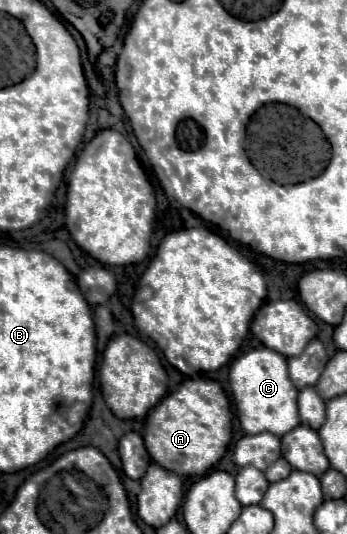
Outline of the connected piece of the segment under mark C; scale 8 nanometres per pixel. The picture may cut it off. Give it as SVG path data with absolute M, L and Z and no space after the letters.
M255 348L247 354L241 354L239 358L233 360L231 370L229 370L229 386L233 392L233 400L237 406L237 416L241 422L241 428L247 434L261 434L263 430L267 430L269 434L275 436L283 436L287 434L287 430L293 430L299 424L299 412L297 412L297 388L293 386L293 382L289 380L287 374L287 358L271 348Z

